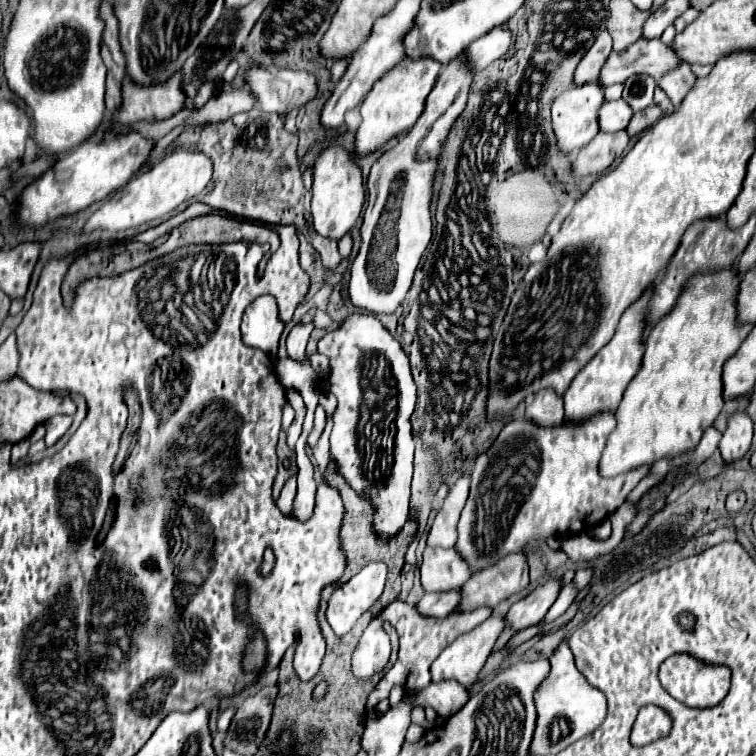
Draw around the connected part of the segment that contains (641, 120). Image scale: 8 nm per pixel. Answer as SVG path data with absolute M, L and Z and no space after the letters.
M649 105L647 109L643 109L643 111L639 111L639 113L633 115L633 119L629 121L629 125L627 125L625 131L627 131L631 137L635 137L635 135L643 133L645 129L649 129L659 117L661 117L661 109L659 109L657 105Z

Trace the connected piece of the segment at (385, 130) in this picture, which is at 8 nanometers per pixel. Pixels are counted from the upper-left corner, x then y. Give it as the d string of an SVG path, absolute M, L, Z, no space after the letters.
M403 57L393 69L389 69L373 85L373 89L367 93L365 101L361 103L361 119L363 121L359 125L357 141L355 141L357 155L373 153L385 141L397 137L401 131L407 131L415 125L419 115L423 113L425 99L431 93L435 81L437 81L439 69L441 69L441 63L437 63L435 59L429 59L429 57L419 57L419 59Z

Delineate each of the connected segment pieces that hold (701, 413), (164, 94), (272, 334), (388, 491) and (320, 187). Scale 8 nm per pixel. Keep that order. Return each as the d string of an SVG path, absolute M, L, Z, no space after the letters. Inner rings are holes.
M733 269L719 273L697 273L687 279L671 313L663 315L649 331L645 339L645 355L639 373L625 389L623 401L617 409L617 427L607 439L607 447L601 459L601 475L613 477L627 473L643 463L655 463L661 457L675 457L693 449L703 431L713 425L723 407L721 397L721 369L723 363L739 349L743 337L753 329L751 323L737 323L737 285L739 277Z
M177 71L163 83L139 85L131 77L123 81L123 105L113 121L133 125L137 121L163 121L185 107L183 71Z
M269 295L259 297L257 301L253 301L253 305L249 305L249 309L245 309L245 315L241 321L243 343L255 349L261 349L275 359L279 337L284 327L284 323L279 321L275 299Z
M351 315L337 329L337 345L329 345L329 333L319 341L319 353L327 355L331 361L331 373L321 381L321 387L337 397L337 409L333 413L331 431L331 453L339 461L339 469L349 485L365 497L375 507L373 531L381 541L389 541L397 535L409 515L409 487L413 477L413 429L411 415L415 409L417 389L411 377L409 359L403 353L397 339L373 317L373 315ZM367 401L379 401L377 435L359 435L357 425L361 421L361 411ZM393 427L393 431L389 431Z
M325 147L315 163L313 163L313 187L311 187L311 215L313 215L313 227L319 235L329 239L341 239L345 233L351 231L355 221L361 215L363 203L365 203L365 189L363 189L363 177L357 163L351 159L351 155L339 147Z

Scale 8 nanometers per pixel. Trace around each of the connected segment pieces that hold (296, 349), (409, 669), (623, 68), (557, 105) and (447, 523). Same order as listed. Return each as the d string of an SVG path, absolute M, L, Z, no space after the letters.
M297 323L291 329L291 333L287 337L287 351L291 357L297 357L301 361L309 361L305 355L305 347L307 347L307 341L309 341L309 335L313 329L313 323Z
M393 601L385 611L383 617L397 629L399 635L399 659L397 663L381 677L381 681L375 685L373 693L369 693L369 701L367 701L367 709L373 709L381 699L389 697L389 689L395 683L401 683L407 691L421 691L431 683L431 675L429 675L429 667L431 663L439 657L439 653L453 643L453 639L457 639L459 635L463 635L465 631L471 631L473 627L477 627L479 623L483 623L485 619L489 619L493 613L491 607L477 607L477 609L469 609L463 613L451 613L443 619L435 619L435 617L425 617L417 611L415 605L409 605L405 601Z
M661 39L653 41L635 41L623 51L613 51L601 73L599 81L601 85L609 87L613 83L623 83L631 75L647 73L657 79L657 73L665 73L665 69L673 69L673 65L681 65L673 53L669 53L669 47Z
M587 83L579 87L571 87L571 91L561 93L551 105L551 121L553 133L557 139L557 149L561 153L571 153L587 145L599 131L597 131L597 109L603 101L603 87L599 83Z
M463 475L457 479L457 483L449 489L449 495L437 513L429 533L427 533L427 545L429 547L455 547L457 543L457 521L461 515L461 509L469 495L469 475Z

